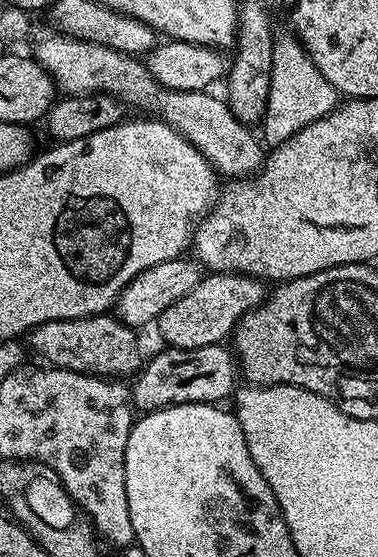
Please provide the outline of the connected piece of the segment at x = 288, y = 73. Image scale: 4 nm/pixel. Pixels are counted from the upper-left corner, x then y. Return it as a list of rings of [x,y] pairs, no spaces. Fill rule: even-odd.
[[[277,28],[273,31],[271,92],[267,96],[267,108],[263,119],[263,127],[265,126],[263,138],[270,147],[287,141],[291,136],[295,136],[295,132],[307,128],[307,124],[315,124],[315,120],[327,116],[339,105],[339,95],[331,80],[327,80],[327,76],[323,76],[319,68],[315,68],[311,56],[304,48],[298,49],[297,59],[294,62],[289,62],[289,50],[285,46],[295,42],[295,38],[288,29],[286,30]]]

